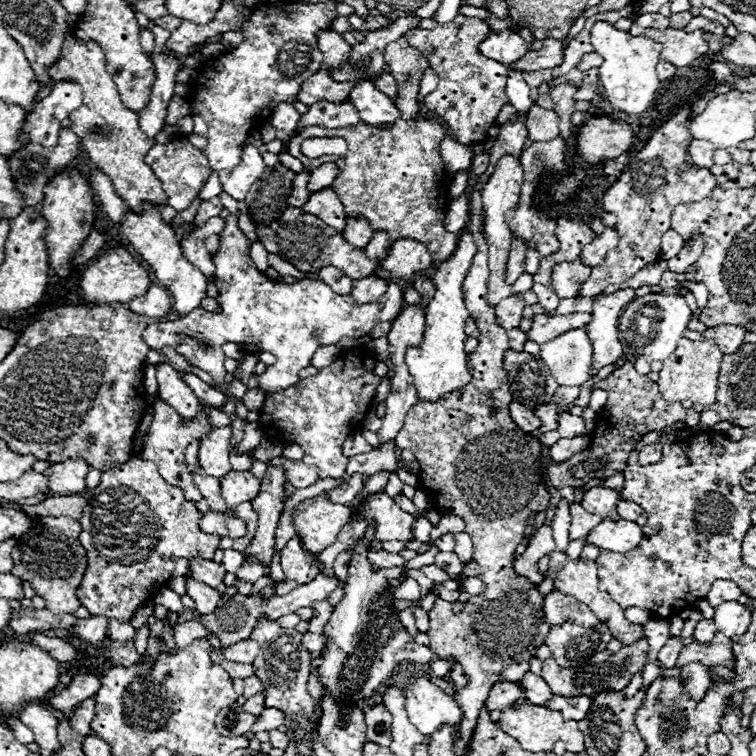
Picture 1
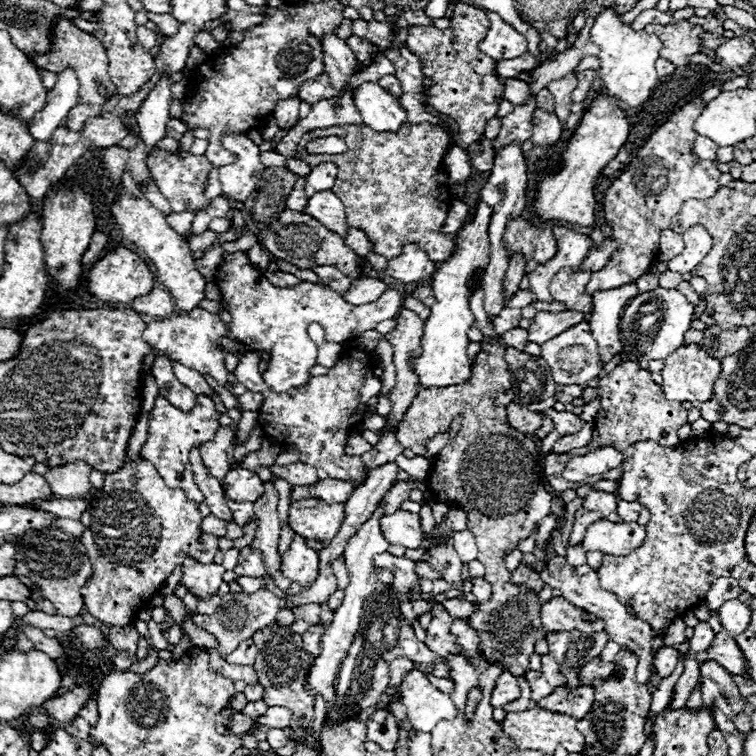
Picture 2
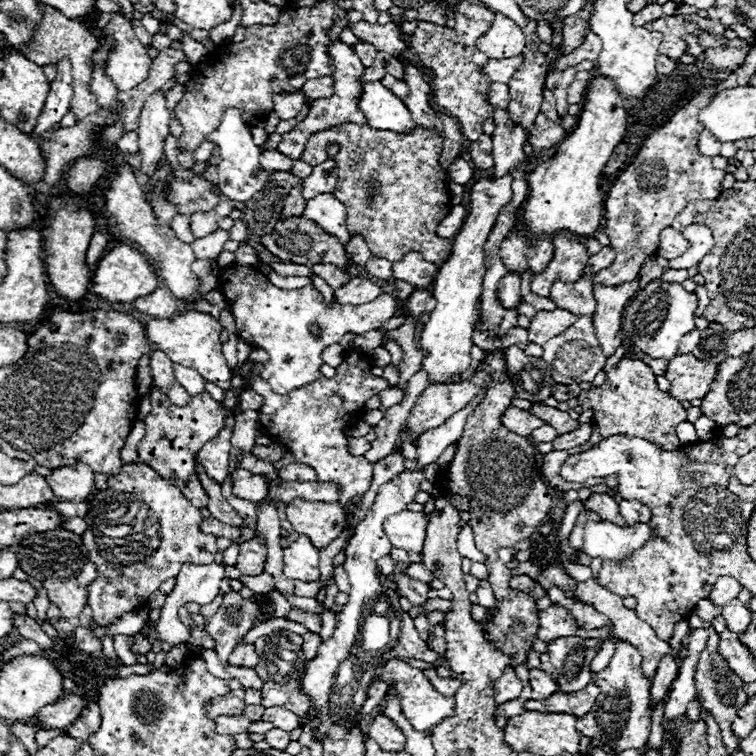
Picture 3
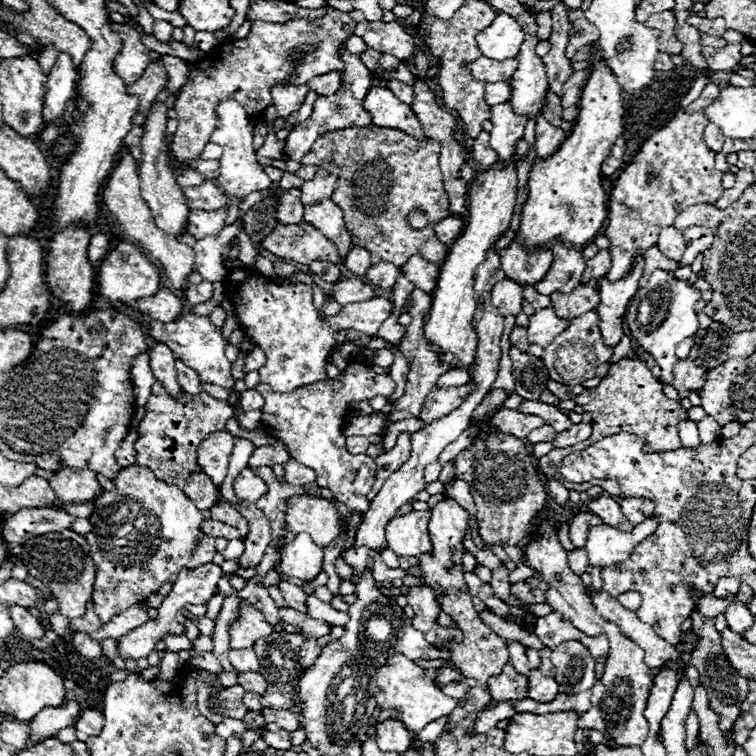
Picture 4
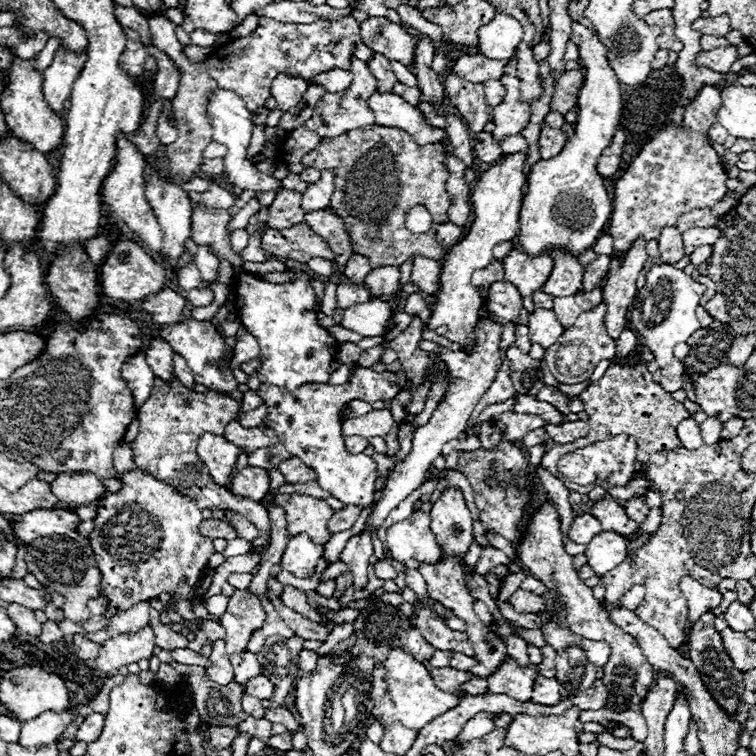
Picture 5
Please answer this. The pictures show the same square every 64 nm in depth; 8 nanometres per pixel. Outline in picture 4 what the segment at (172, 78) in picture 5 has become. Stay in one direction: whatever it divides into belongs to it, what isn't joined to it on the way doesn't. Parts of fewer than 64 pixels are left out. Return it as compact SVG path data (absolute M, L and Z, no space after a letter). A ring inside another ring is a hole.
M160 54L160 62L164 64L164 68L168 72L168 80L166 80L168 94L176 94L188 78L188 64L184 60L180 60L176 56L168 56L168 54Z

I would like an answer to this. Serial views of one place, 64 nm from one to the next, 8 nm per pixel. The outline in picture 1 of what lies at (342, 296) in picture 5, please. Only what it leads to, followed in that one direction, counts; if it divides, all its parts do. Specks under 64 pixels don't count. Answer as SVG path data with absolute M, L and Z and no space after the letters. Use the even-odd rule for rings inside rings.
M366 276L362 280L352 280L352 292L350 296L354 298L356 304L368 304L376 302L388 288L388 282L378 278L378 276Z

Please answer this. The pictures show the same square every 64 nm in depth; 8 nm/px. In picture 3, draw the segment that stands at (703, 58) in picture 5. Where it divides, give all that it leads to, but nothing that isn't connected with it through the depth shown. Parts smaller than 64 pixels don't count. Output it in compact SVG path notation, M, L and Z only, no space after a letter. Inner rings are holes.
M730 40L720 48L706 48L704 60L714 70L736 70L736 66L744 64L746 54L750 52L750 44L746 40Z

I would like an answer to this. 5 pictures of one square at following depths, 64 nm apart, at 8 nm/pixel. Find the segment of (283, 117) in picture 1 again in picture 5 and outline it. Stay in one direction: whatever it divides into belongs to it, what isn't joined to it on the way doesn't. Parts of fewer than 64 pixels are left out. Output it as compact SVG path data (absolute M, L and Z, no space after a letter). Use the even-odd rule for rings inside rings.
M278 74L272 82L272 96L276 98L278 108L282 108L286 112L288 108L296 106L302 100L306 88L308 88L308 84L304 78Z

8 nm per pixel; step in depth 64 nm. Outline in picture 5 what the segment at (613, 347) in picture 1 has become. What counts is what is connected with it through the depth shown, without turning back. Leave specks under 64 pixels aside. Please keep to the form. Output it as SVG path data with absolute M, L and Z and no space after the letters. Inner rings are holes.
M638 238L622 256L612 256L608 284L604 286L604 300L608 302L606 330L614 340L618 340L620 332L626 328L626 312L636 296L636 278L644 268L646 258L644 238Z

